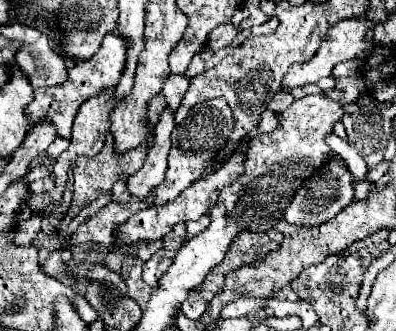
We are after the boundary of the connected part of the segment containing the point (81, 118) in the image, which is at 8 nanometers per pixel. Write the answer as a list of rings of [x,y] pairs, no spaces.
[[[95,95],[95,97],[87,99],[87,101],[79,107],[79,113],[77,113],[75,123],[73,123],[71,145],[69,145],[67,151],[63,151],[63,153],[57,157],[57,161],[55,161],[55,165],[53,165],[53,173],[55,173],[55,177],[57,177],[57,179],[55,179],[55,189],[53,189],[49,195],[31,195],[29,207],[31,207],[32,212],[37,212],[44,216],[47,203],[49,203],[51,199],[55,199],[55,201],[61,199],[61,195],[64,194],[66,189],[68,171],[71,169],[73,163],[75,163],[77,157],[81,157],[81,155],[93,157],[93,155],[97,155],[97,153],[101,151],[101,147],[103,147],[103,143],[105,143],[105,131],[109,129],[109,121],[111,121],[111,119],[109,119],[109,113],[101,113],[101,105],[103,105],[103,103],[101,103],[101,101],[97,99],[97,95]]]

